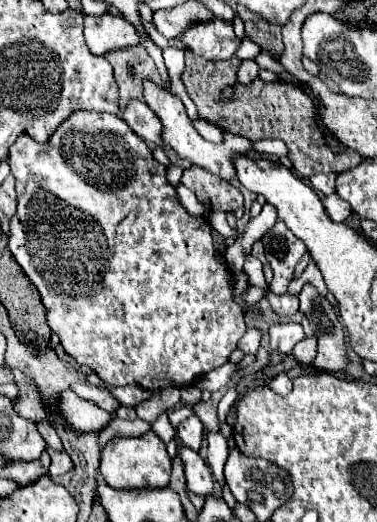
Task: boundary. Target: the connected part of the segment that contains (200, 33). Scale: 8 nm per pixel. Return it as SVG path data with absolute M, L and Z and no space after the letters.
M214 19L214 23L190 27L190 31L182 33L182 41L192 49L194 55L200 55L210 61L230 59L240 47L232 25L220 19Z

